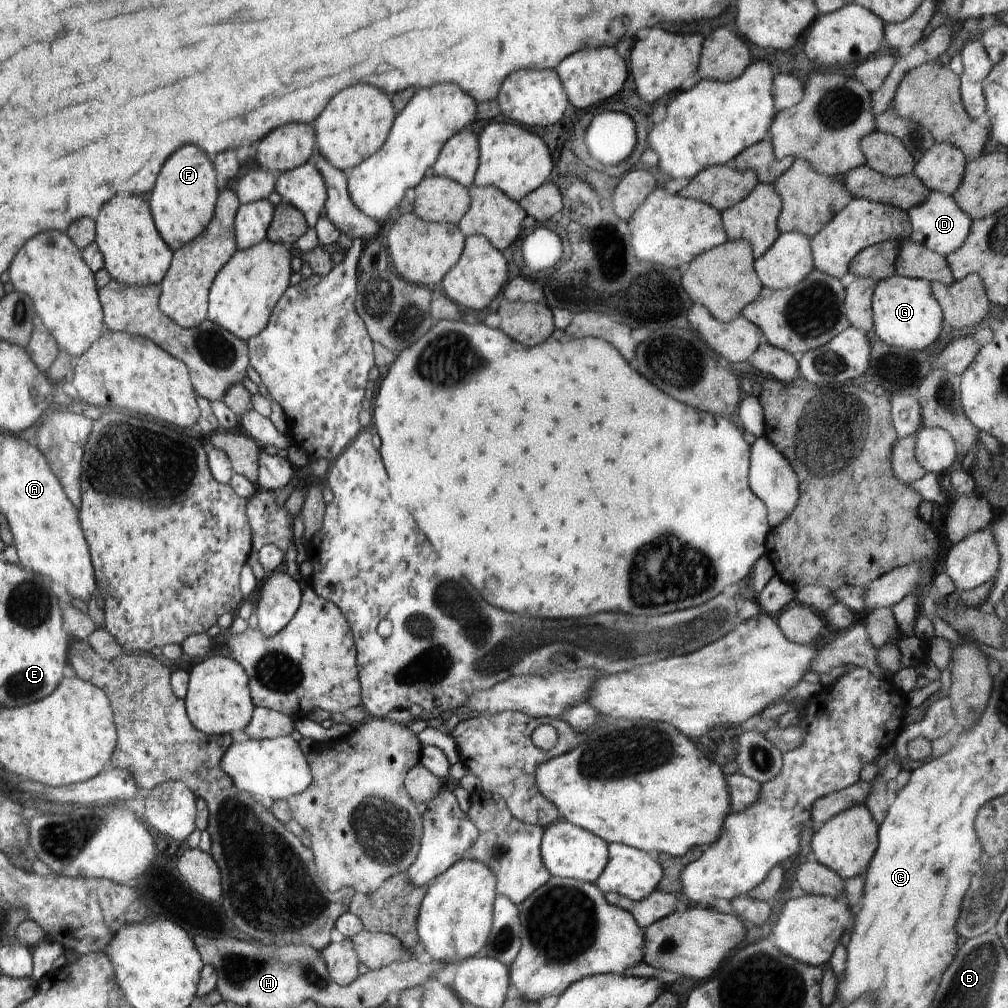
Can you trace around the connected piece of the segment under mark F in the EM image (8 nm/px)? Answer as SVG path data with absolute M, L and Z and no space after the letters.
M184 146L178 152L174 152L168 162L164 162L160 170L160 182L156 182L156 190L152 190L152 215L155 216L156 227L159 228L162 240L168 244L171 250L178 250L184 244L202 235L206 231L206 226L212 220L217 203L218 190L216 186L216 176L212 159L208 160L206 154L196 148L196 146Z

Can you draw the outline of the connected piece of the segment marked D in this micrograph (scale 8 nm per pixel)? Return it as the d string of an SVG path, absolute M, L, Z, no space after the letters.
M931 191L926 202L908 209L907 213L910 224L912 224L910 239L944 257L947 257L954 250L958 250L970 234L972 220L967 214L964 214L963 210L960 210L952 195Z

